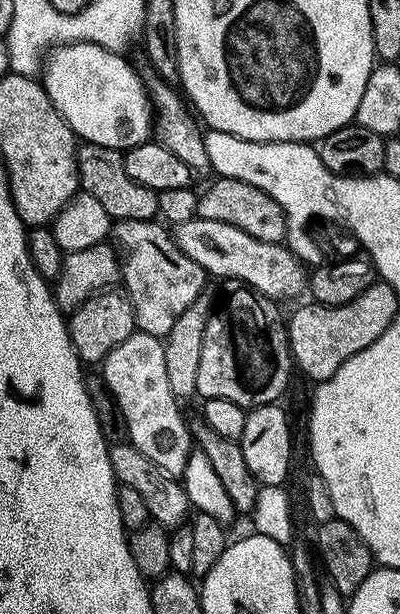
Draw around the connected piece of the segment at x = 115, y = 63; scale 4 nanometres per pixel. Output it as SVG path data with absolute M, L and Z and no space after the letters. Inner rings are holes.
M61 44L47 57L42 72L46 94L81 141L127 150L153 135L154 113L145 81L124 58L97 44Z

